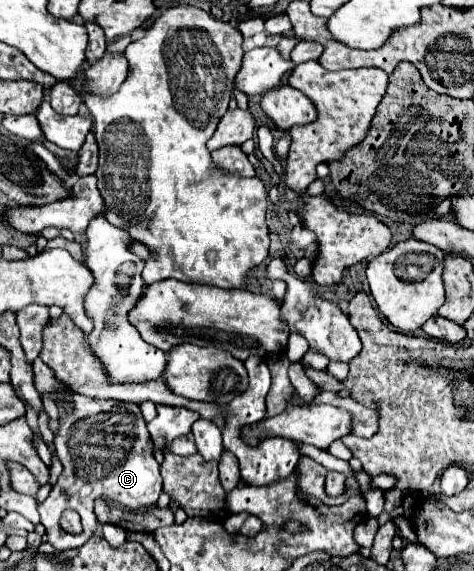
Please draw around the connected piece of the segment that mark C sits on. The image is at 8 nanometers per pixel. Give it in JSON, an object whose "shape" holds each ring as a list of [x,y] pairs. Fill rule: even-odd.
{"shape":[[[74,395],[74,413],[60,411],[60,431],[54,439],[56,451],[62,463],[58,483],[50,491],[48,499],[38,507],[40,523],[46,529],[48,543],[60,553],[66,549],[82,547],[100,525],[94,515],[94,499],[108,497],[118,505],[132,511],[154,507],[162,491],[160,465],[154,459],[150,433],[146,429],[140,407],[122,401],[96,401],[84,395]],[[64,509],[78,511],[82,519],[82,533],[68,535],[60,529],[58,521]]]}

